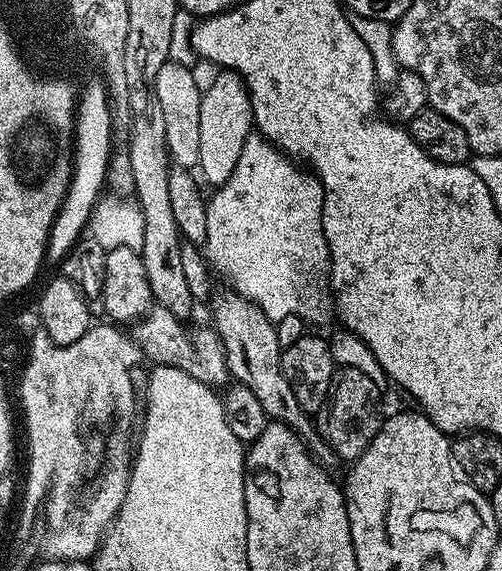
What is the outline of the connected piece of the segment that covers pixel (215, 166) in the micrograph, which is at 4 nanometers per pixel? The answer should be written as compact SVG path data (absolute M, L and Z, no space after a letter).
M225 70L202 88L200 102L200 158L196 168L201 179L213 186L221 186L232 178L232 170L236 170L236 162L240 159L240 150L244 150L244 142L255 131L254 115L250 95L246 84L234 72Z

